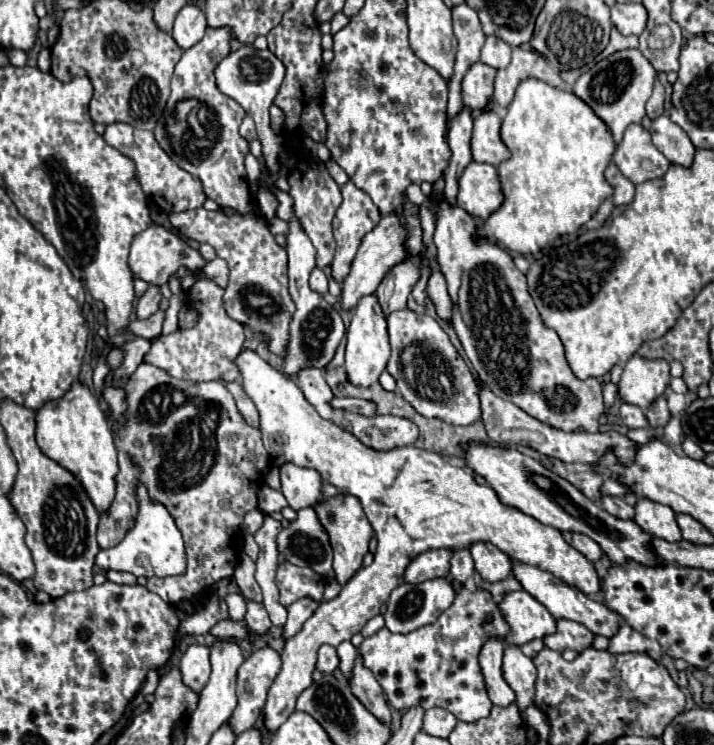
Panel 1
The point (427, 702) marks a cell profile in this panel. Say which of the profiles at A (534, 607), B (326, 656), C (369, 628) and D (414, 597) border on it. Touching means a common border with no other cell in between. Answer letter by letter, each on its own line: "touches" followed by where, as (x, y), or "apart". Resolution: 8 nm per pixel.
A: touches (506, 620)
B: apart
C: touches (374, 633)
D: touches (425, 624)

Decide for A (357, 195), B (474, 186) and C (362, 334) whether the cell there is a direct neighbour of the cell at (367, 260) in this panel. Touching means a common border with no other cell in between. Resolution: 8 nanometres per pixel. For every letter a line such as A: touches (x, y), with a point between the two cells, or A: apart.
A: touches (358, 247)
B: apart
C: touches (361, 297)

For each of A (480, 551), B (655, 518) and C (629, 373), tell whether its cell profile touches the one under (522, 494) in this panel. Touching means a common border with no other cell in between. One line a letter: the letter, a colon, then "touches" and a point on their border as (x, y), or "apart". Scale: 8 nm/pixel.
A: apart
B: touches (641, 528)
C: apart

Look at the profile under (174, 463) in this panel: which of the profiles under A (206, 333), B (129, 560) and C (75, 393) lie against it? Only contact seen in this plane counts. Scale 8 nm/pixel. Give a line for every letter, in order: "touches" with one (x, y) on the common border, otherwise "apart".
A: touches (178, 377)
B: touches (173, 521)
C: touches (117, 472)

